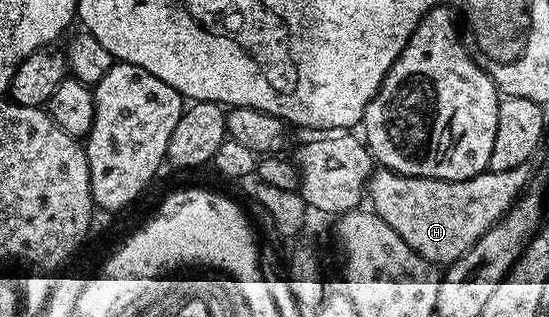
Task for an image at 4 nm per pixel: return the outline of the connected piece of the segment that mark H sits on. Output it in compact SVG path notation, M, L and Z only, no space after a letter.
M524 164L502 173L486 171L462 181L440 181L430 177L408 177L396 173L394 169L377 167L369 177L367 201L373 204L370 205L372 212L381 217L387 227L394 229L419 256L434 263L452 263L459 260L492 225L496 225L513 208L529 183L529 168L528 164Z

